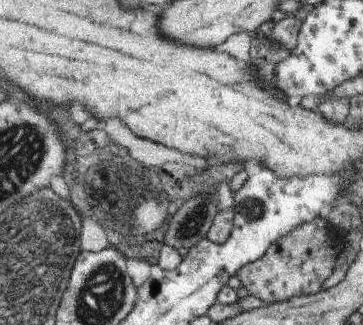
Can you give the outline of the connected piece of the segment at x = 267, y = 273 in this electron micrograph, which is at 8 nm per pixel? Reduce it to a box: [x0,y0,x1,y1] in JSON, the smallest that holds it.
[237,214,344,304]

